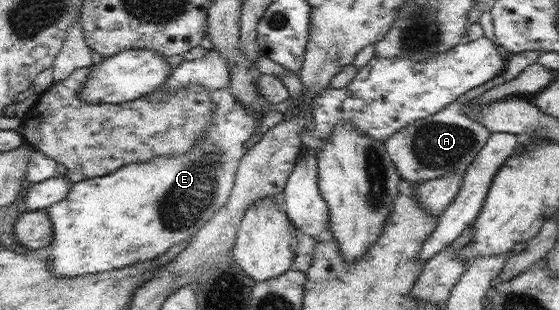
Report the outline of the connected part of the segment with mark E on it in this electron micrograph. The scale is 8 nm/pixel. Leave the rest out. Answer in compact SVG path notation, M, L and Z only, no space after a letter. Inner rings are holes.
M229 86L213 89L210 95L216 104L214 122L189 154L181 158L153 158L147 164L126 164L111 174L72 183L67 198L46 208L53 227L49 267L55 276L77 278L151 261L195 235L229 200L241 157L245 154L245 142L255 133L255 118L236 100Z

